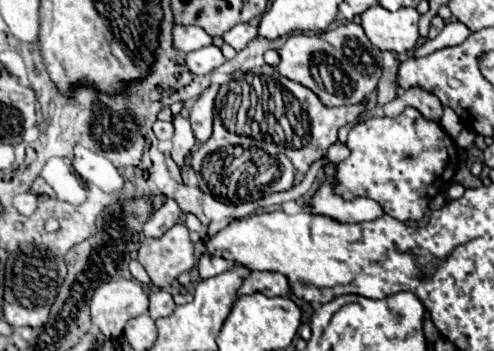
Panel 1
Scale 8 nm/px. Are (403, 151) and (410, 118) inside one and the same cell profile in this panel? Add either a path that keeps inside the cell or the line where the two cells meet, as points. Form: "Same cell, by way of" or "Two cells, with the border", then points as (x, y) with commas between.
Same cell, by way of (408, 135)

